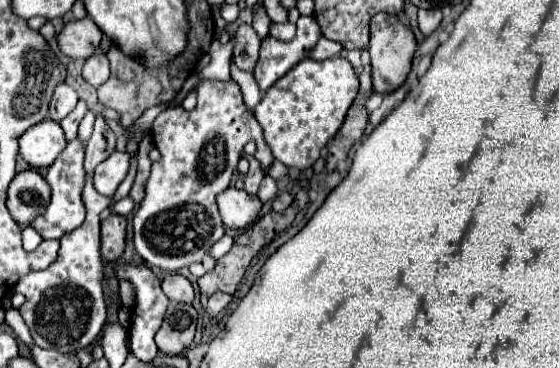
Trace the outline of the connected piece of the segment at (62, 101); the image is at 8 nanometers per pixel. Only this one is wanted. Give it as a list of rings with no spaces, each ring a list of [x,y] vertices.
[[[60,84],[54,90],[52,102],[50,102],[50,120],[62,120],[64,116],[68,116],[78,104],[78,94],[72,86],[68,84]]]

